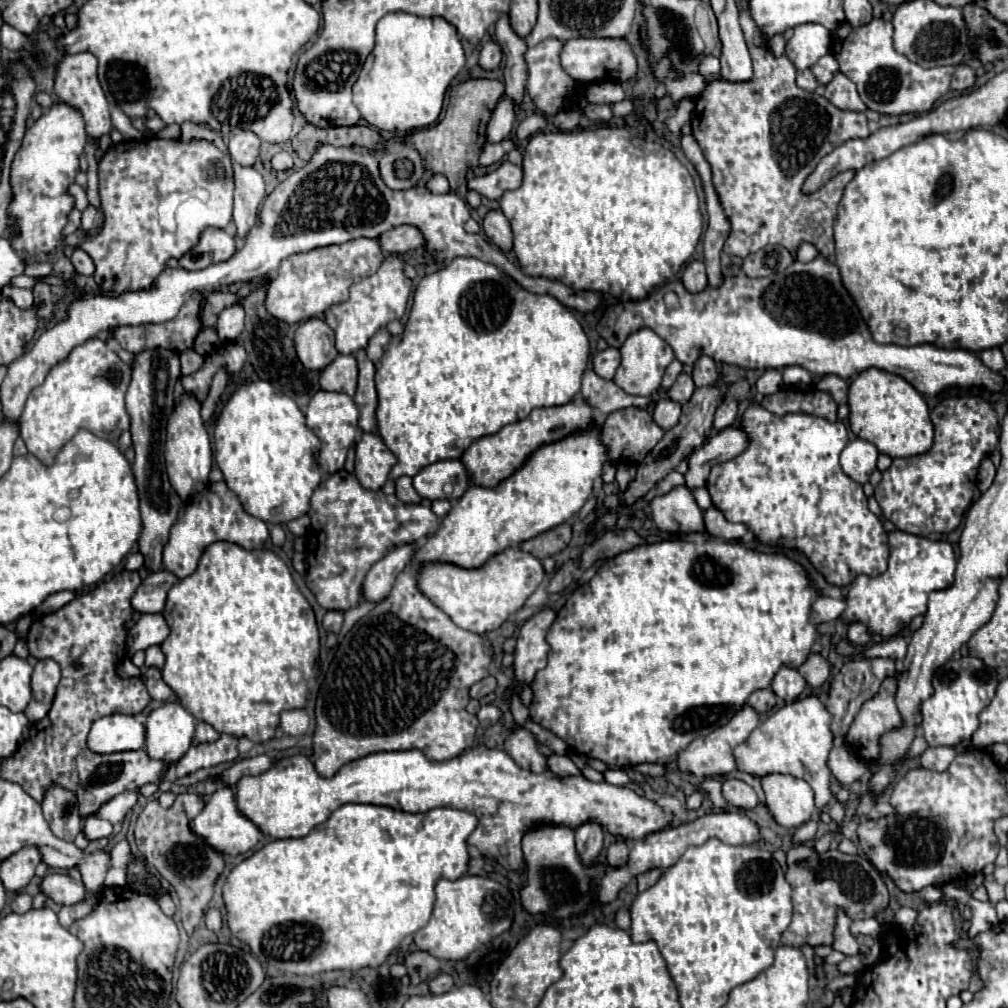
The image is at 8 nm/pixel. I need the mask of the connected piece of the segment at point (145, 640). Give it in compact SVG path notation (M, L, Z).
M142 614L142 618L128 632L128 650L146 650L148 646L162 644L168 636L168 624L164 616L158 614Z

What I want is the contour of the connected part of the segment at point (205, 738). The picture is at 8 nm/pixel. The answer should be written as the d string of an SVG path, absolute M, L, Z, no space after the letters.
M196 722L196 732L194 732L194 740L196 742L216 742L220 738L220 734L206 722Z

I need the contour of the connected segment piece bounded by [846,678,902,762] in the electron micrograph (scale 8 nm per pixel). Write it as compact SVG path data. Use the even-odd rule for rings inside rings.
M886 678L878 694L862 704L860 712L856 714L846 734L850 750L866 762L874 762L878 758L880 752L878 738L882 736L882 732L888 732L892 728L898 728L898 724L902 724L900 712L894 704L894 692L896 692L896 678Z

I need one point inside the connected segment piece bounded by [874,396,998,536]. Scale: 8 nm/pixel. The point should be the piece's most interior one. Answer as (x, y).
(928, 494)

